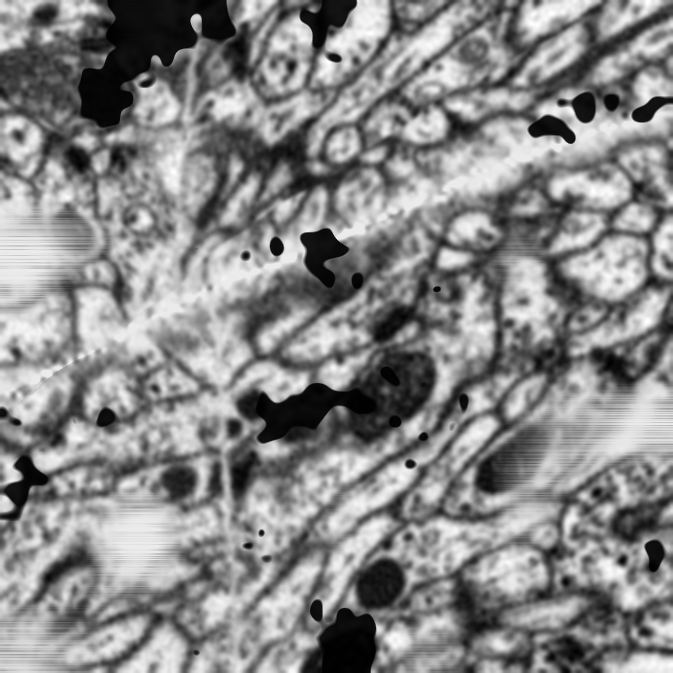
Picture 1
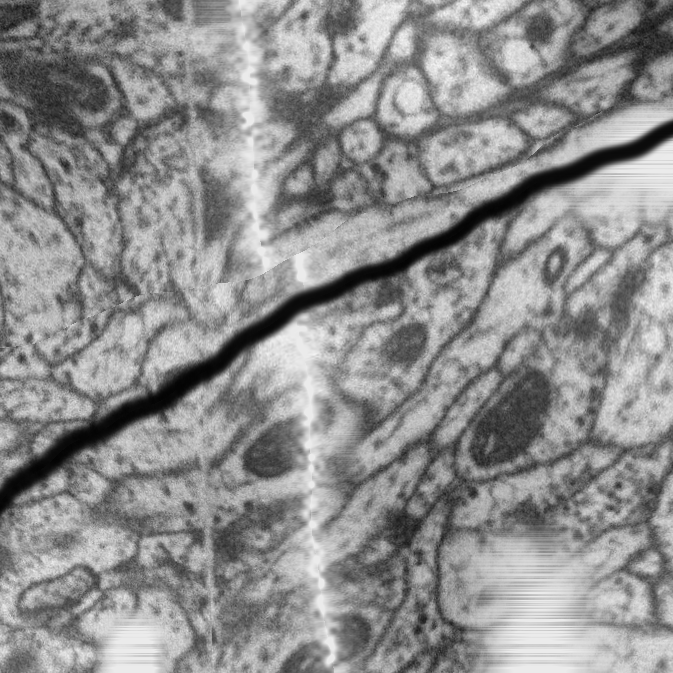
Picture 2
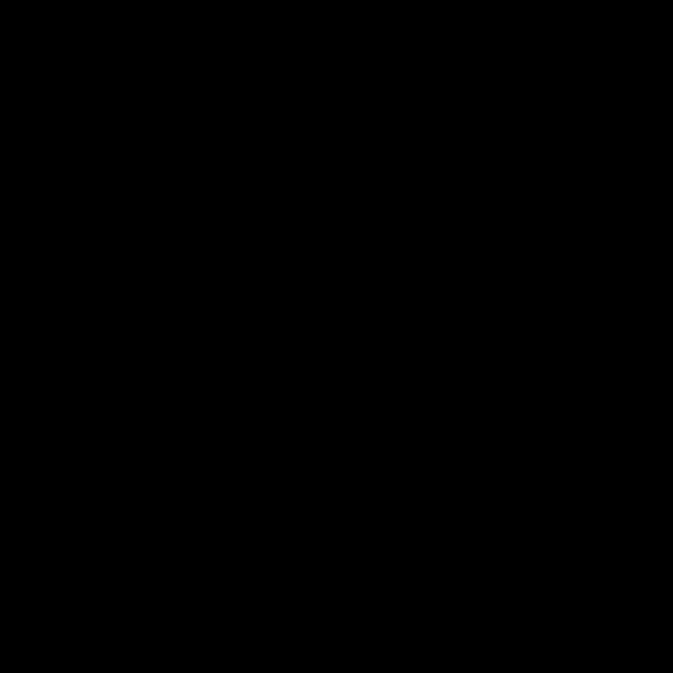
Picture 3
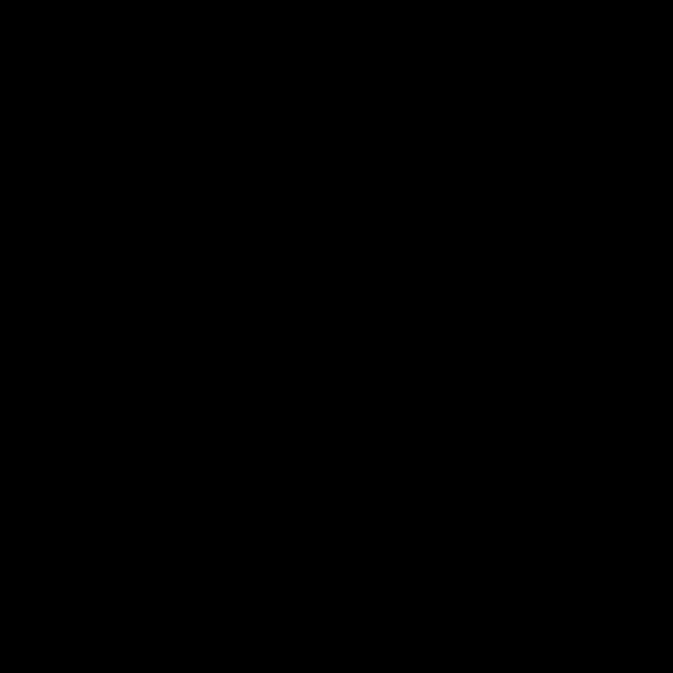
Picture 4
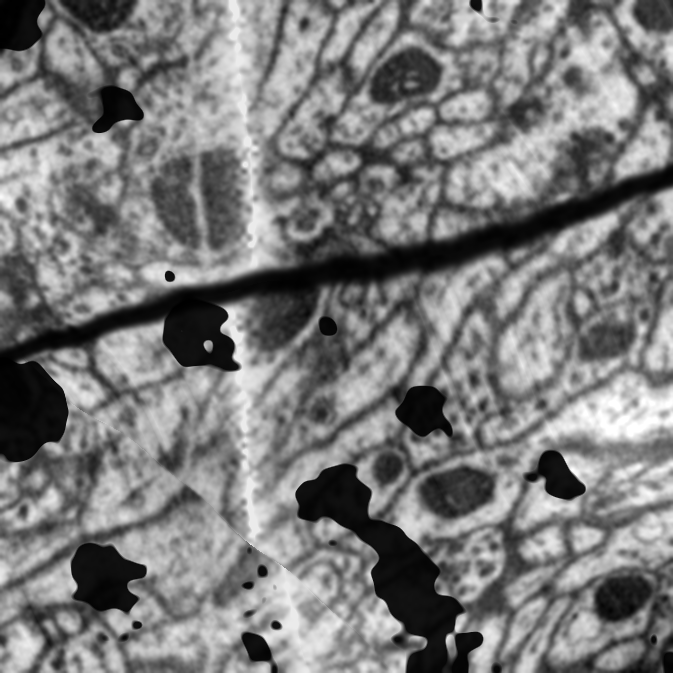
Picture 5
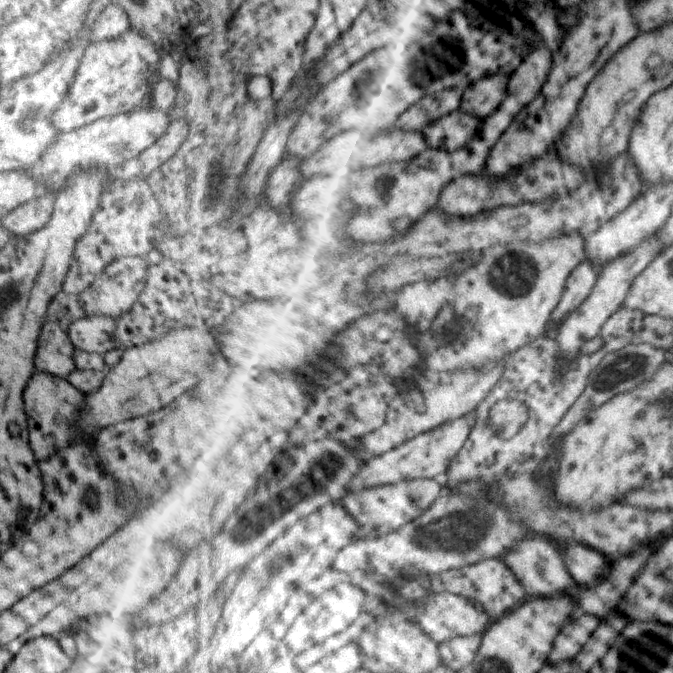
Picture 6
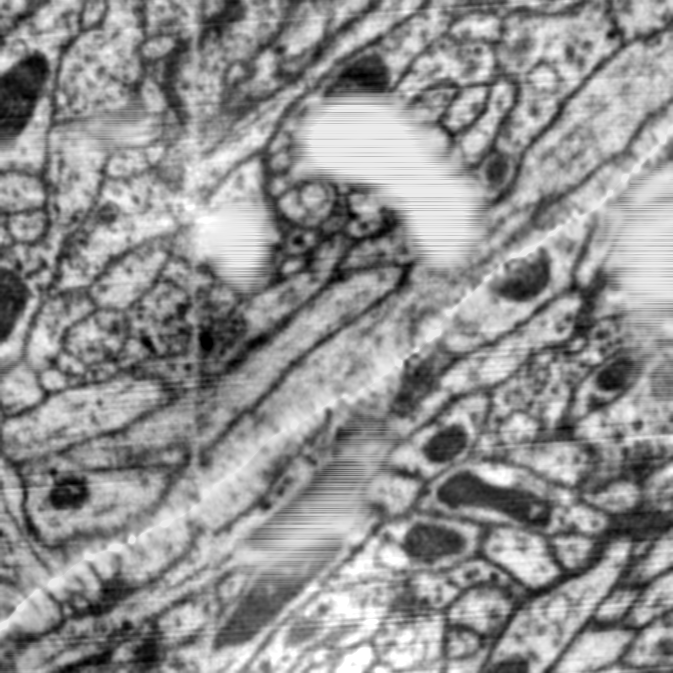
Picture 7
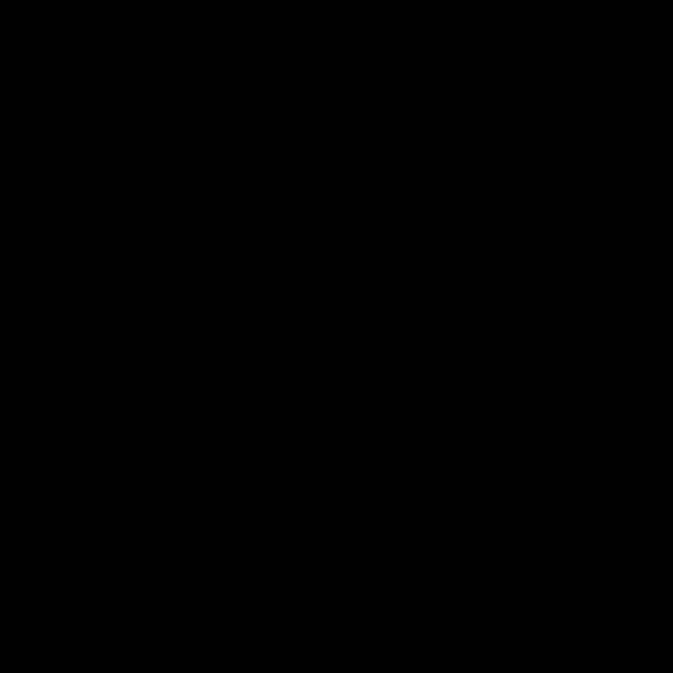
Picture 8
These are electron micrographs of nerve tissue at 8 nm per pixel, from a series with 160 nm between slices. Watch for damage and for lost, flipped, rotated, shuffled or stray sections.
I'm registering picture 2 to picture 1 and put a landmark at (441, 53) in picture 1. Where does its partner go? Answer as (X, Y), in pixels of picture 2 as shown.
(463, 38)

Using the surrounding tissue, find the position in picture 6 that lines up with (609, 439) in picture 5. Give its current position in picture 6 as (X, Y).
(635, 447)

